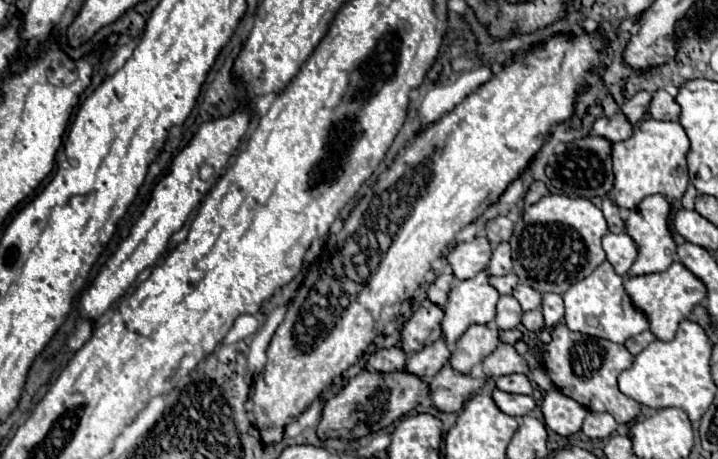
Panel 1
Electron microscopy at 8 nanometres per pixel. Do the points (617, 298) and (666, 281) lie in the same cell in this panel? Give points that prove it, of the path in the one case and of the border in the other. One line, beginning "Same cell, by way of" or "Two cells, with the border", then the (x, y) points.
Two cells, with the border (623, 278), (624, 287), (632, 298), (634, 305), (648, 316), (648, 321), (650, 322), (649, 330)

